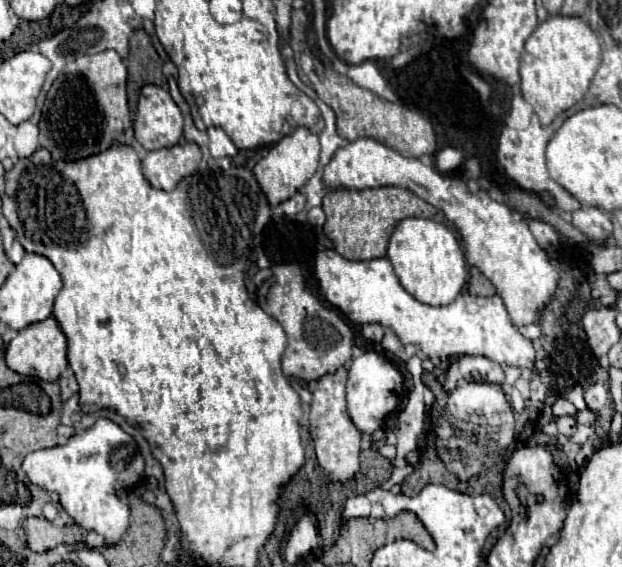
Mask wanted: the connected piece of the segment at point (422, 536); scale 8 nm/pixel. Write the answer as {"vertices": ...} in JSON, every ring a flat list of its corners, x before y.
{"vertices":[[402,512,402,514,394,516,394,518,390,518,388,520,388,536,390,538,412,540,412,542,416,542,418,546,422,546,426,550,434,550,434,546,436,546,432,536,424,528,424,524,412,512]]}

